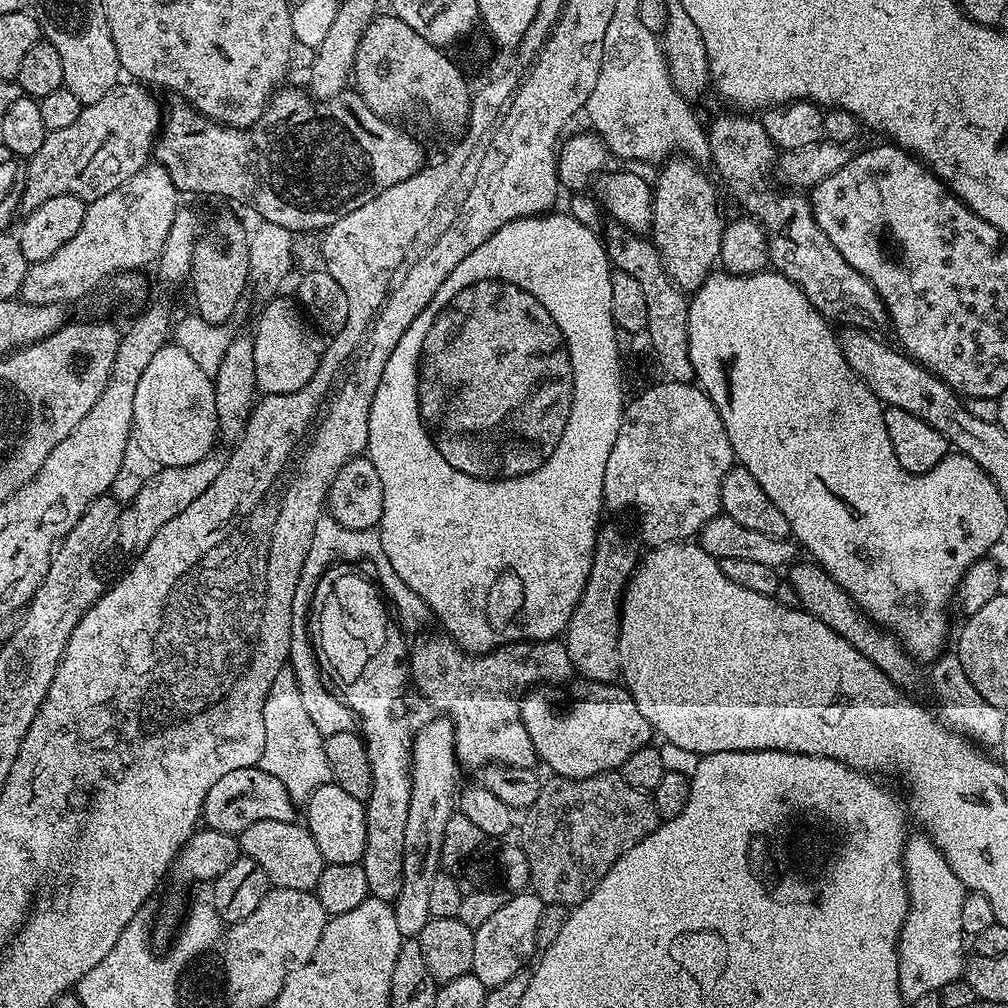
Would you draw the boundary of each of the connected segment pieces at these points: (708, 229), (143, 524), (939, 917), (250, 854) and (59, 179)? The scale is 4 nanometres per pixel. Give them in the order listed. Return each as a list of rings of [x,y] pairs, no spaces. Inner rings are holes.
[[[684,154],[673,155],[664,160],[652,189],[650,239],[662,258],[666,274],[685,294],[698,291],[717,267],[726,223],[712,185],[713,177],[708,177],[700,168],[703,167],[697,161]]]
[[[216,450],[193,465],[161,468],[121,511],[116,523],[118,548],[120,544],[122,551],[139,554],[143,548],[150,546],[150,538],[154,538],[154,534],[158,534],[158,530],[162,530],[162,526],[166,526],[170,518],[178,518],[178,514],[182,514],[182,510],[186,510],[186,506],[190,506],[194,498],[199,498],[210,487],[210,482],[218,478],[218,474],[222,474],[225,459],[225,453]]]
[[[909,835],[904,841],[904,880],[908,883],[908,913],[900,931],[900,994],[905,1001],[916,1002],[920,996],[939,992],[942,986],[961,979],[964,975],[966,937],[962,930],[963,903],[966,889],[958,874],[950,870],[946,858],[936,849],[927,835]]]
[[[295,819],[290,822],[254,822],[239,833],[238,843],[241,853],[247,859],[258,862],[258,866],[266,870],[266,878],[272,888],[312,892],[318,878],[322,878],[325,866],[322,850],[318,850],[318,842],[314,842],[307,827]]]
[[[139,82],[124,83],[115,84],[106,98],[98,98],[98,102],[83,105],[73,124],[62,126],[62,130],[49,132],[38,154],[27,157],[28,173],[20,199],[21,213],[38,210],[38,206],[42,206],[46,198],[55,196],[73,196],[85,202],[103,198],[110,194],[110,190],[118,190],[118,186],[122,186],[126,178],[134,178],[134,174],[138,174],[138,170],[149,163],[162,127],[162,110],[160,114],[160,104],[155,96],[157,93]]]

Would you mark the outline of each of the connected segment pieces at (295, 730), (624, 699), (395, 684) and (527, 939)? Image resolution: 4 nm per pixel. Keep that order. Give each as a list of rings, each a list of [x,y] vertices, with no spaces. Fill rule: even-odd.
[[[291,667],[278,670],[278,675],[274,677],[270,694],[266,694],[266,706],[262,706],[262,718],[266,721],[266,750],[262,750],[258,766],[266,770],[266,774],[274,774],[274,778],[286,786],[286,794],[290,794],[293,805],[307,805],[314,790],[329,783],[332,775],[330,762],[326,762],[324,737],[318,734],[313,720],[306,715]]]
[[[576,678],[564,686],[537,686],[527,693],[520,701],[520,717],[526,726],[526,734],[530,734],[530,742],[534,742],[534,750],[541,765],[545,764],[549,768],[549,773],[565,776],[571,780],[578,778],[590,778],[594,774],[602,774],[603,772],[615,772],[620,769],[626,762],[626,758],[630,758],[630,754],[634,754],[634,750],[642,750],[649,747],[653,743],[654,733],[650,722],[646,722],[646,718],[642,715],[642,710],[638,710],[638,706],[634,702],[634,698],[628,693],[628,689],[619,683],[613,682],[603,684],[602,682],[594,682],[593,680],[585,680]]]
[[[344,572],[333,582],[320,613],[318,608],[314,616],[314,647],[323,675],[334,685],[340,699],[352,709],[352,715],[358,721],[358,728],[363,735],[370,758],[372,789],[366,802],[366,850],[362,861],[366,870],[368,894],[379,900],[394,902],[402,890],[402,850],[406,834],[406,817],[410,814],[412,785],[410,773],[414,728],[413,725],[408,725],[408,720],[404,717],[408,712],[407,706],[404,705],[404,683],[406,685],[409,683],[410,668],[406,663],[405,633],[393,617],[392,620],[388,617],[390,608],[381,589],[371,579],[369,580],[356,572]]]
[[[519,891],[509,895],[502,910],[497,910],[487,922],[482,922],[482,926],[474,930],[474,962],[471,973],[478,978],[478,982],[482,982],[484,988],[502,986],[502,982],[514,978],[514,974],[525,971],[527,964],[524,963],[537,955],[535,931],[543,908],[544,904],[535,892]]]

